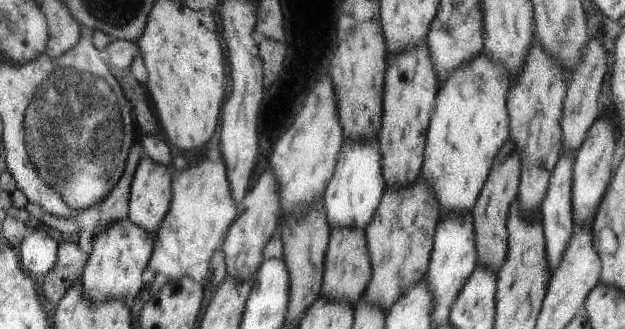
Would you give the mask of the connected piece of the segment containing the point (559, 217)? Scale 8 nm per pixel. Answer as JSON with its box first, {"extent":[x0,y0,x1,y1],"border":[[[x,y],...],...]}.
{"extent":[538,150,576,273],"border":[[[564,150],[564,156],[560,158],[560,162],[554,167],[548,190],[538,208],[538,213],[543,222],[543,228],[547,238],[547,256],[551,262],[552,273],[554,273],[554,269],[560,264],[560,260],[562,260],[562,256],[564,256],[564,250],[566,250],[566,246],[568,246],[567,242],[576,226],[575,213],[572,210],[572,177],[575,155],[576,152]]]}

